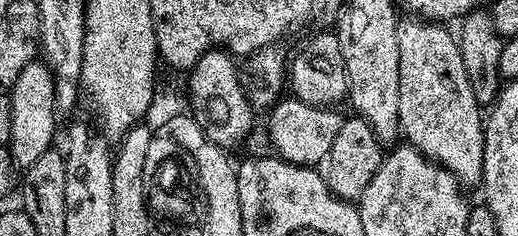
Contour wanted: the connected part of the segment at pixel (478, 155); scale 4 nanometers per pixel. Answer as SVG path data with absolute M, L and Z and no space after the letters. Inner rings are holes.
M404 19L398 24L398 118L403 139L426 159L454 174L461 186L479 185L484 179L482 106L470 90L459 39L453 33L451 36L443 23Z

